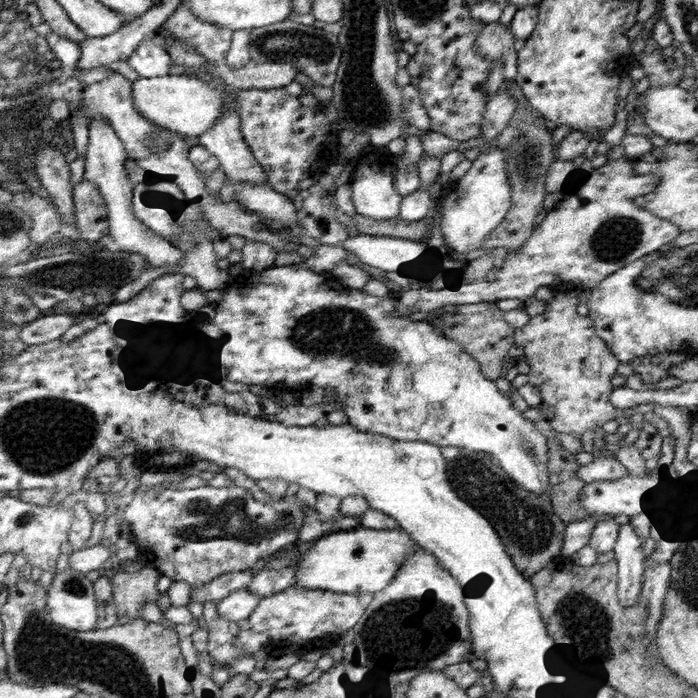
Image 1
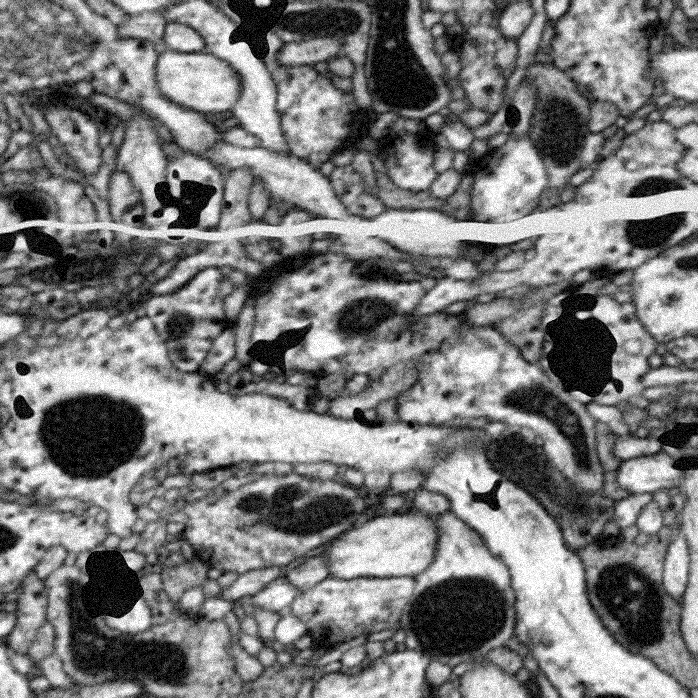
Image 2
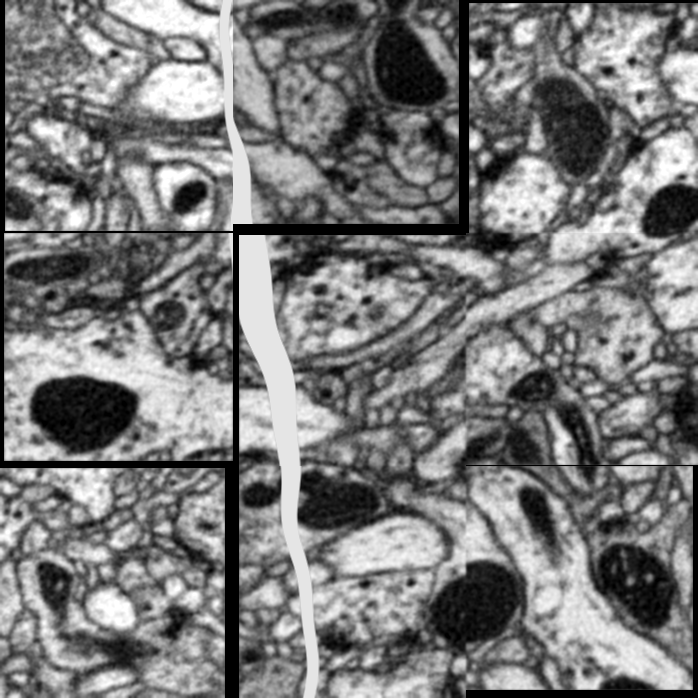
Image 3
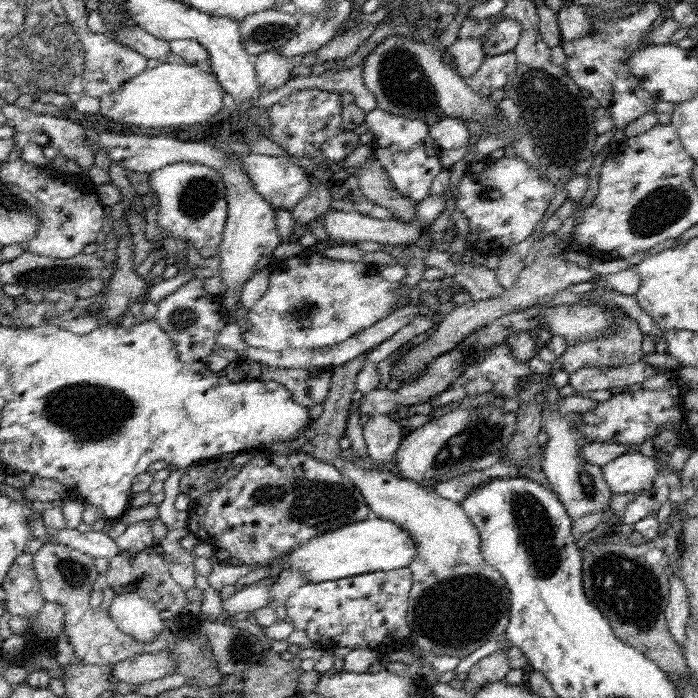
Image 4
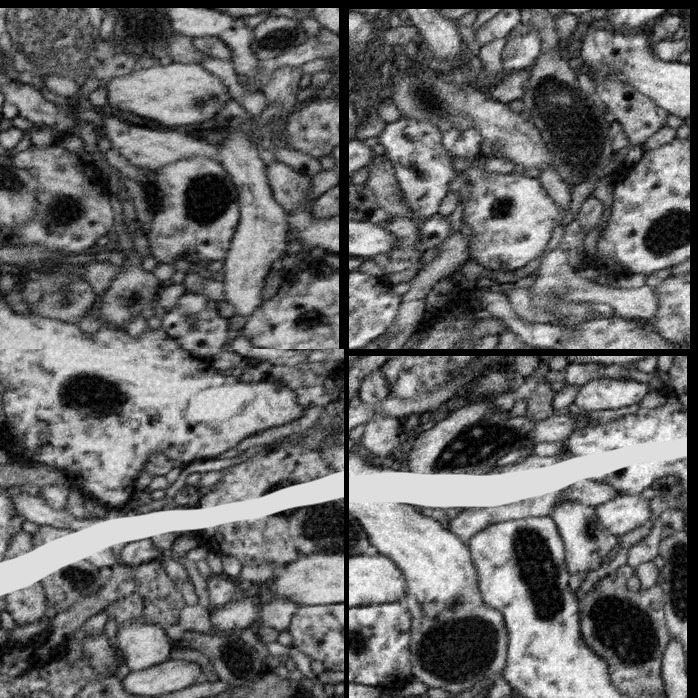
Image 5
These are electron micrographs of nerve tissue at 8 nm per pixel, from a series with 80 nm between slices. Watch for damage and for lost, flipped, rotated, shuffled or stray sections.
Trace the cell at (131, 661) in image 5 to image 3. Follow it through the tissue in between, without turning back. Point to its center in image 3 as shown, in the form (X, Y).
(108, 606)

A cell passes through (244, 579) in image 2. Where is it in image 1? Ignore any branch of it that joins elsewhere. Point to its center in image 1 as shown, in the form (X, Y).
(222, 588)

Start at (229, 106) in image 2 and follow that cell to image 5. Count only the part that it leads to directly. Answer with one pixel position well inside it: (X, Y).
(178, 95)

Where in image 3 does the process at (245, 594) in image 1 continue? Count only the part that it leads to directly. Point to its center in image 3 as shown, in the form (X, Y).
(270, 594)

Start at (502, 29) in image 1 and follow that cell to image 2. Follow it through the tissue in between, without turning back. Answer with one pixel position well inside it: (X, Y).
(514, 20)

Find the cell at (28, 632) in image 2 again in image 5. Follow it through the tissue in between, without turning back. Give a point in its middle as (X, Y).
(26, 602)

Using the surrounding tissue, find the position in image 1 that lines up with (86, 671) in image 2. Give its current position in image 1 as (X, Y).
(35, 669)

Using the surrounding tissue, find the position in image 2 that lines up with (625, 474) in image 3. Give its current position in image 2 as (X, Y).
(625, 486)

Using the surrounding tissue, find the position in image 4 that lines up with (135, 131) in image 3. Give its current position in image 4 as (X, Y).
(140, 132)

